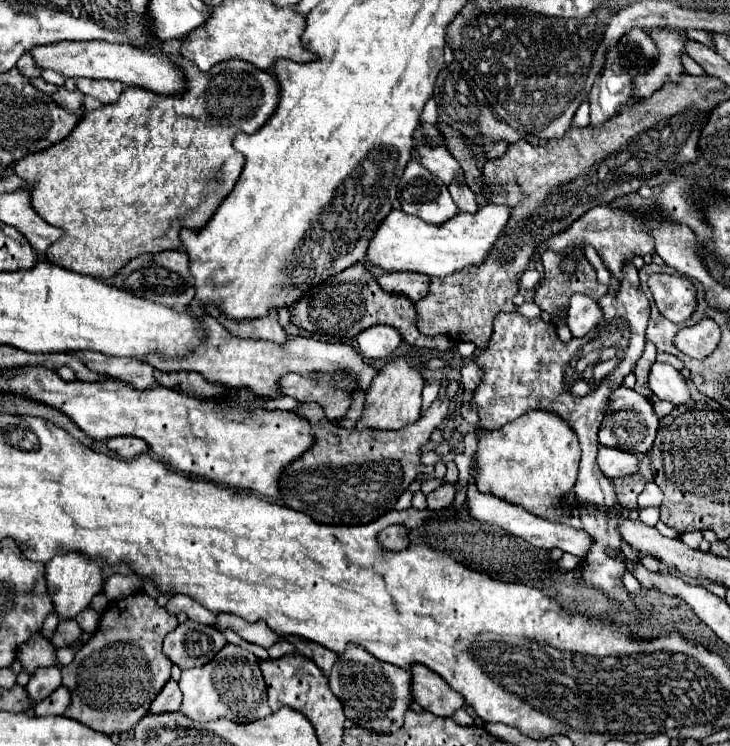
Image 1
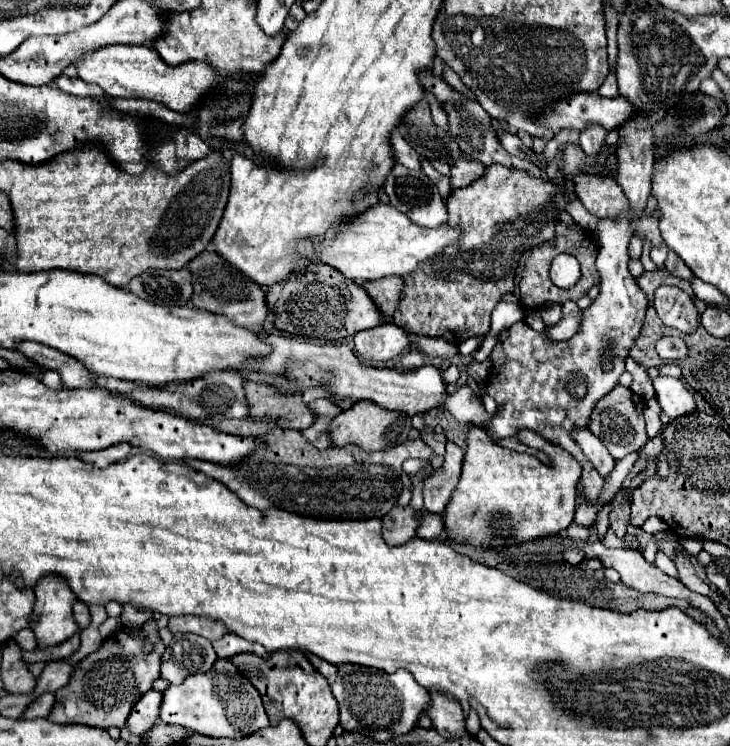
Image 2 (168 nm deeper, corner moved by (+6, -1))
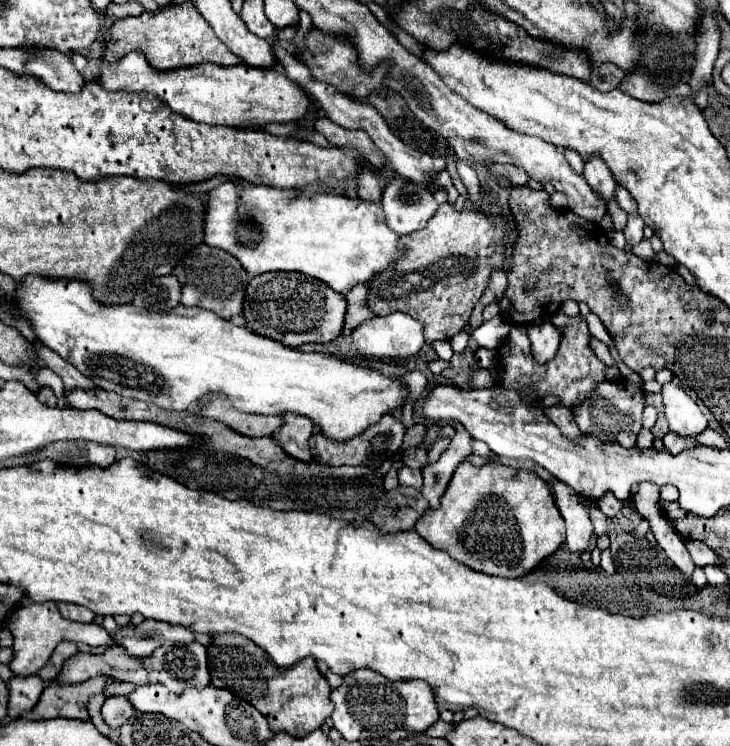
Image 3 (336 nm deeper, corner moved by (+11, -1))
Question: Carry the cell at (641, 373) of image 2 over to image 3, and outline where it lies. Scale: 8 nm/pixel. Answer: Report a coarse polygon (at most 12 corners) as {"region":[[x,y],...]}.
{"region":[[592,339],[594,353],[616,369],[616,359],[610,355],[608,345]]}

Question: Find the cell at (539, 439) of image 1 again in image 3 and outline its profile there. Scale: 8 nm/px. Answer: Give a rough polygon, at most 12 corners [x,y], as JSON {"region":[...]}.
{"region":[[462,461],[414,527],[520,577],[564,543],[550,483]]}

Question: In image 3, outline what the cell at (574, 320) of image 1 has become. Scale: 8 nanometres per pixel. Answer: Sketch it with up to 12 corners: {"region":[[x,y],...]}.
{"region":[[550,321],[530,323],[528,337],[538,363],[558,351],[560,331]]}

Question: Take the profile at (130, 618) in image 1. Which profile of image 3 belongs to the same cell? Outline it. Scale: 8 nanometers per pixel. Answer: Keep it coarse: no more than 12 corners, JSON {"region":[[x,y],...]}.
{"region":[[112,677],[48,685],[26,719],[90,719],[88,699]]}

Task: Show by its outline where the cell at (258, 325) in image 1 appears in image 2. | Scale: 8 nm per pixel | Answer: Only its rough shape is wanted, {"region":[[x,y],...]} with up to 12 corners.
{"region":[[215,251],[189,261],[195,307],[261,333],[265,293]]}

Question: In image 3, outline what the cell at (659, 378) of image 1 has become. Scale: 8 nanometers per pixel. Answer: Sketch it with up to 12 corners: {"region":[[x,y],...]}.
{"region":[[662,385],[670,431],[698,435],[708,427],[696,401],[678,385]]}

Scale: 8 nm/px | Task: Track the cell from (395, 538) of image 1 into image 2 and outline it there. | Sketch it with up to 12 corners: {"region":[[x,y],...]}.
{"region":[[397,505],[383,521],[387,545],[403,545],[421,525],[423,511]]}

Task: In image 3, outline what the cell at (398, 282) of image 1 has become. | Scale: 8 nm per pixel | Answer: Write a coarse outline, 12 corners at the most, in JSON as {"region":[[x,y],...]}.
{"region":[[368,283],[346,293],[348,311],[344,333],[374,319],[368,307]]}

